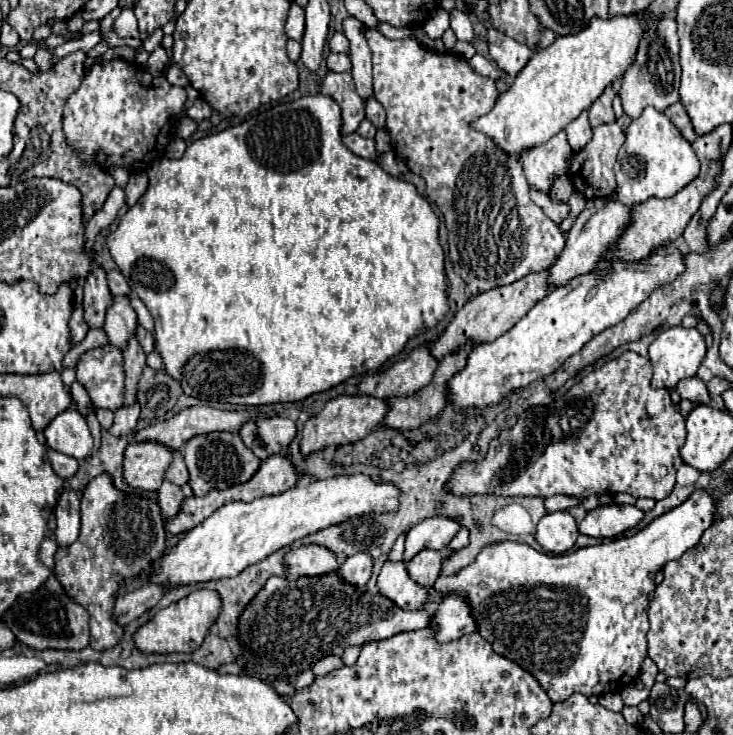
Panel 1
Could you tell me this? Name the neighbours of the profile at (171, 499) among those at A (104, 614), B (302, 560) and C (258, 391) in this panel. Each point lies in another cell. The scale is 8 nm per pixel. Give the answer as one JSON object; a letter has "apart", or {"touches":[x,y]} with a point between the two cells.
{"A":{"touches":[159,508]},"B":"apart","C":"apart"}

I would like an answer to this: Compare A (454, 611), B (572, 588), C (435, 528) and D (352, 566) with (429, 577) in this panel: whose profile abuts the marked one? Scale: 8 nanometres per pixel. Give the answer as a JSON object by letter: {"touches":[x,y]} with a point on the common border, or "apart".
{"A":"apart","B":{"touches":[436,579]},"C":{"touches":[424,549]},"D":"apart"}

